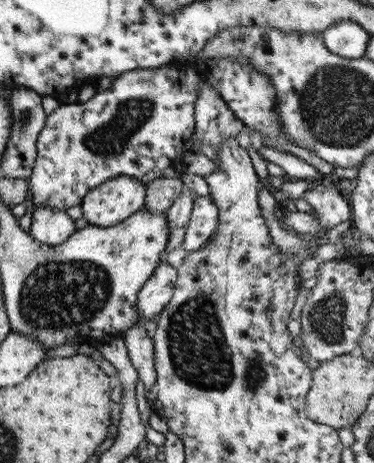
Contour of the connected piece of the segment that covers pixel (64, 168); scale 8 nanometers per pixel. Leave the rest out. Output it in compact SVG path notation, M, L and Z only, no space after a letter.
M222 58L194 59L193 63L177 65L175 68L163 65L159 68L131 70L119 74L112 79L111 87L105 91L92 92L89 99L74 104L60 104L46 115L43 127L35 140L36 159L29 174L29 199L31 209L35 207L53 207L65 210L74 205L80 205L85 193L92 187L117 176L131 176L135 180L147 185L151 180L159 178L162 171L171 167L173 161L182 159L190 146L194 132L194 111L197 89L201 83L211 85L229 106L235 117L241 120L242 125L249 126L263 136L263 146L271 146L276 151L288 153L301 159L311 168L319 171L322 180L325 180L333 171L333 165L322 161L303 147L293 145L279 129L277 117L277 102L274 97L273 87L269 84L264 74L259 74L253 69L245 68L232 60Z

